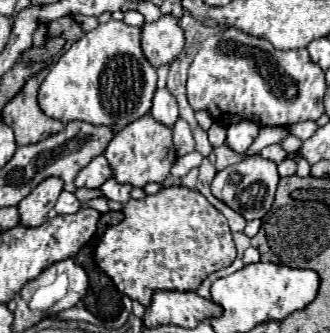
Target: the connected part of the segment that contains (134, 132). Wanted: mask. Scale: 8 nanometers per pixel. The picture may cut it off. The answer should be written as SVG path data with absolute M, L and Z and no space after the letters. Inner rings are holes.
M144 115L142 119L136 119L134 123L128 123L122 131L114 135L114 139L108 143L104 157L110 163L112 169L112 179L118 181L120 185L128 183L132 187L146 187L152 181L162 183L170 167L176 161L176 149L172 143L172 129L158 123L150 115Z

